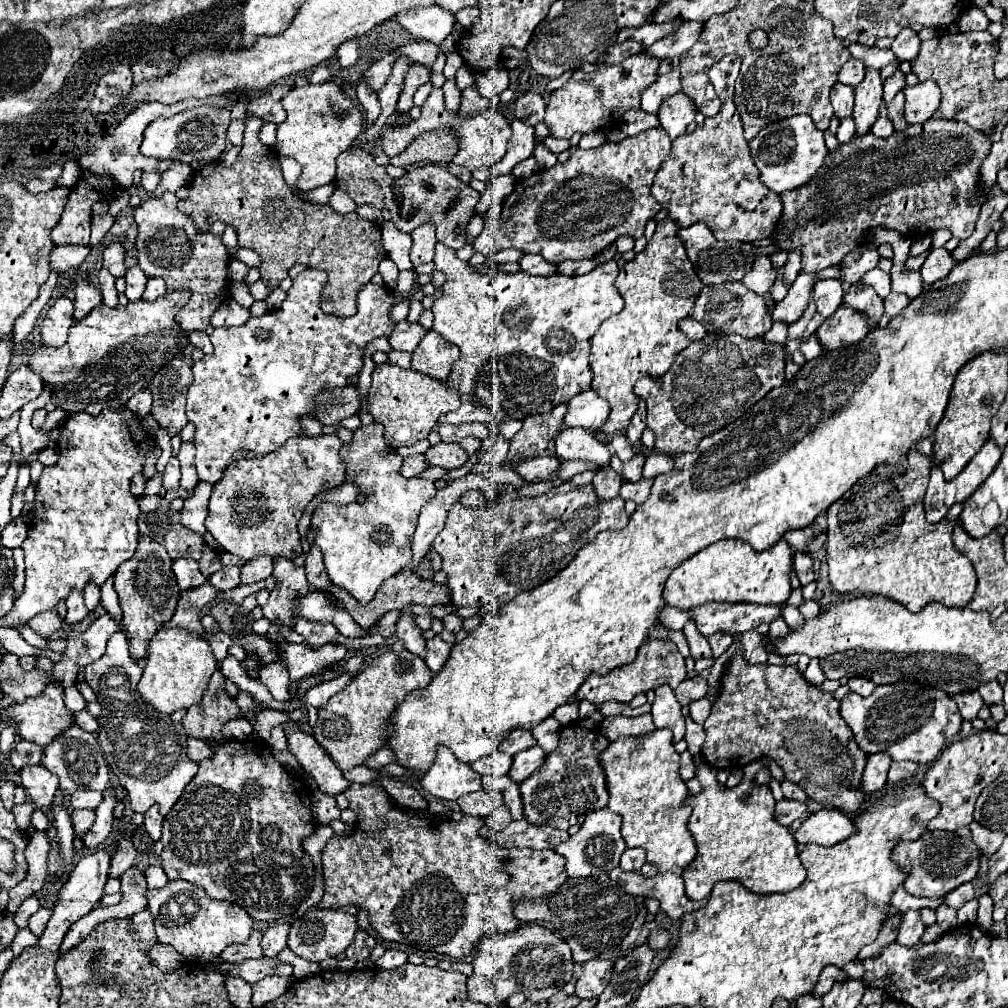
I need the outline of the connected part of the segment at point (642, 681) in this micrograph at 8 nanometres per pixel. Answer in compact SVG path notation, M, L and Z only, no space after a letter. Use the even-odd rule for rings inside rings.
M648 639L636 659L630 663L630 665L624 665L624 667L618 667L606 675L598 675L598 673L592 673L584 683L582 687L578 689L576 697L578 701L580 699L588 699L590 703L604 703L604 701L620 701L620 703L628 703L634 695L638 693L646 693L650 689L656 689L658 685L666 683L670 685L672 689L678 687L680 681L686 679L686 665L684 665L684 657L680 655L680 651L676 649L676 645L672 641L662 641L662 639Z

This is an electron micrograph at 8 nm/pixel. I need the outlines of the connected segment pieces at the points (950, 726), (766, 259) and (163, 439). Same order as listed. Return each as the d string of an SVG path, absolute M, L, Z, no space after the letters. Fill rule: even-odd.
M908 683L880 685L870 697L848 693L840 703L842 719L850 725L856 743L868 755L888 751L894 761L932 763L940 751L960 733L962 717L950 695L940 689L926 689L922 695L910 695Z
M760 255L758 261L754 261L754 267L750 269L750 273L744 275L742 283L744 283L750 291L758 293L758 295L766 301L768 309L772 309L774 303L772 303L772 299L770 299L770 291L772 291L776 279L778 279L778 269L774 267L770 255Z
M158 429L158 433L156 433L156 443L158 443L158 447L160 447L160 459L158 459L158 463L156 463L156 471L158 473L162 473L164 471L164 467L166 467L166 463L170 461L170 457L172 457L172 445L170 445L170 435L166 433L166 429Z

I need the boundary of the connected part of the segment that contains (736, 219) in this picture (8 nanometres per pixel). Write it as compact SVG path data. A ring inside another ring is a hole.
M722 57L710 69L710 81L720 95L722 107L714 117L704 119L692 133L684 133L672 141L670 155L662 161L652 183L652 197L668 211L678 227L706 223L720 241L758 241L770 239L782 219L782 201L766 189L758 177L758 167L750 157L744 139L742 121L734 105L734 81L738 79L738 57Z

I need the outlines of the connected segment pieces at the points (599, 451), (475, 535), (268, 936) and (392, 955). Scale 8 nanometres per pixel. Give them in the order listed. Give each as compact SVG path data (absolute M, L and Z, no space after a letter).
M564 429L558 435L558 439L556 439L556 455L560 459L566 459L566 461L570 461L570 459L582 459L582 461L594 463L596 465L596 471L610 467L610 451L608 451L608 447L602 445L602 441L598 441L586 429Z
M570 481L560 483L556 489L530 499L516 499L506 505L490 505L470 509L456 501L446 517L444 529L434 539L432 547L442 559L442 571L448 575L450 601L456 607L478 607L496 611L506 601L514 599L522 589L534 589L552 579L564 569L580 547L590 543L600 531L620 531L626 527L628 517L624 513L624 501L614 497L610 501L598 499L592 485L576 487Z
M288 923L272 925L272 927L266 929L266 933L262 937L262 949L264 949L264 955L266 957L276 957L286 947L288 929L290 929Z
M388 949L388 951L386 951L378 961L374 961L374 963L376 963L376 967L380 967L380 969L396 969L396 967L400 967L400 965L406 963L406 953Z

